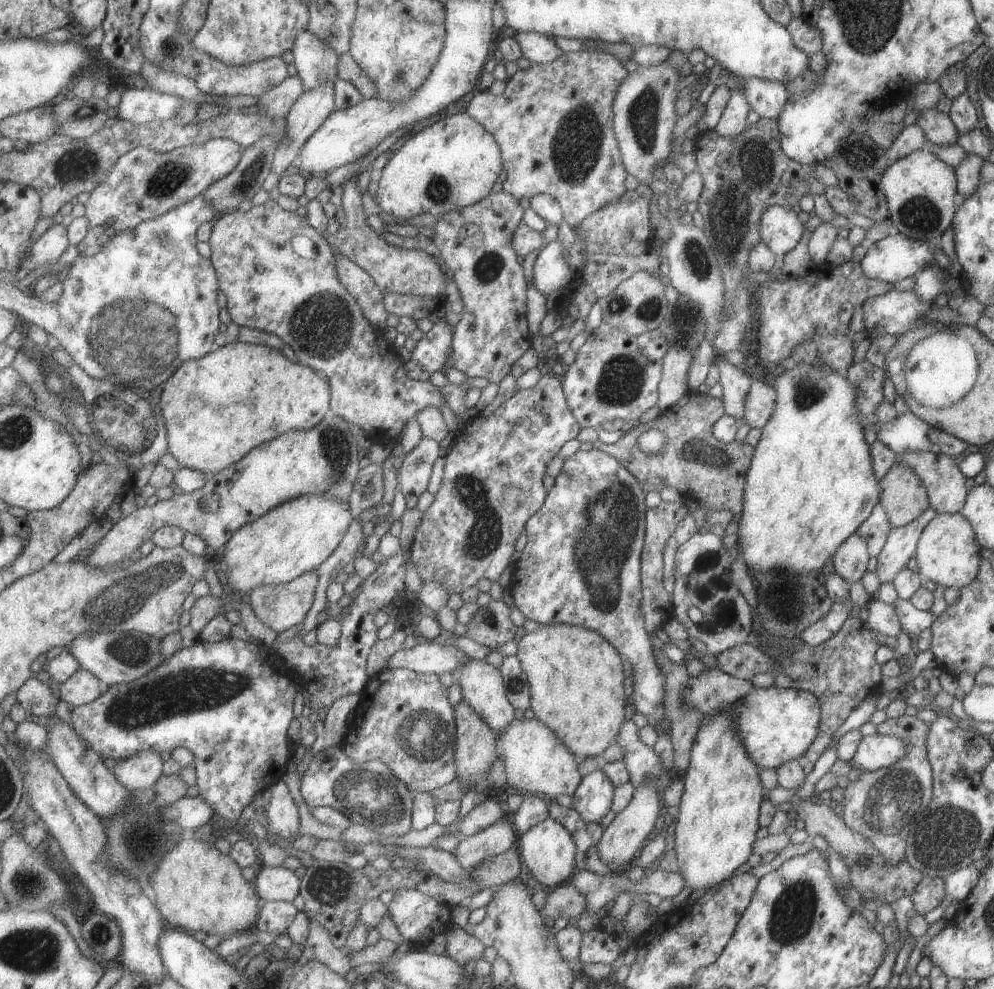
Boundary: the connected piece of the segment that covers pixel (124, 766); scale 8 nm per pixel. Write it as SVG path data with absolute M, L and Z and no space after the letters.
M139 750L131 756L119 759L112 770L121 784L130 791L150 789L164 773L164 761L158 752Z

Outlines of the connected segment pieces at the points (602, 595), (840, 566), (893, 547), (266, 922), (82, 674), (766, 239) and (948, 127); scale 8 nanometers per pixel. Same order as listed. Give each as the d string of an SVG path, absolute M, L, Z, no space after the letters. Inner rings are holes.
M578 449L576 453L567 458L564 462L562 471L555 479L553 488L548 493L546 504L539 510L537 514L527 521L526 534L527 543L521 551L520 558L513 562L513 574L509 590L514 598L515 606L521 609L521 612L529 619L534 620L542 625L554 625L565 623L575 625L590 631L597 631L615 650L619 651L632 664L632 689L633 689L633 706L637 712L645 716L649 725L657 731L657 726L663 728L666 725L666 730L669 730L669 724L665 718L664 709L664 684L665 677L660 671L658 662L653 656L652 644L649 641L648 630L644 626L643 613L641 611L642 600L642 583L641 583L641 554L644 543L644 528L645 528L645 511L644 495L641 484L637 479L618 461L606 452L599 449L590 449L581 451Z
M851 533L831 557L833 570L848 583L859 581L867 571L869 554L866 542L858 534Z
M927 507L917 518L902 527L890 527L885 544L876 556L876 577L878 583L892 582L895 575L907 564L907 560L913 557L916 542L923 527L937 513Z
M266 901L254 929L265 932L288 932L299 914L297 906L291 901Z
M79 669L67 682L59 685L60 697L70 707L86 705L97 700L105 687L102 680L90 670Z
M779 205L768 206L761 213L759 224L760 240L777 256L783 256L795 248L804 229L790 207Z
M936 108L919 111L917 114L915 124L923 131L926 140L931 144L947 146L956 143L958 132L948 114L943 114Z

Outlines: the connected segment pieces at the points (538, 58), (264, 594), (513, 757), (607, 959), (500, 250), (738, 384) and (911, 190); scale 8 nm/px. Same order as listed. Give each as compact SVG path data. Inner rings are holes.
M517 32L515 37L521 45L523 57L530 64L552 63L564 53L555 39L549 35L538 32Z
M317 569L307 571L300 577L294 578L291 582L281 583L280 585L261 585L251 590L249 596L251 608L255 615L263 624L269 626L273 631L280 633L291 627L300 627L305 620L307 612L311 610L315 602L315 590L319 584Z
M536 716L513 721L499 736L502 744L501 758L506 764L508 784L524 794L546 796L554 800L561 794L573 797L582 776L579 774L579 759L547 723Z
M601 928L582 932L579 960L584 963L612 963L619 956L618 942L615 937L605 933Z
M503 190L500 193L492 192L481 202L465 209L444 214L433 228L436 233L433 242L457 284L464 306L462 318L455 326L451 360L453 366L468 377L486 378L489 382L499 384L511 374L513 364L533 346L528 322L530 282L522 265L523 259L513 246L514 232L523 224L525 213L519 199Z
M719 354L715 366L719 370L718 384L722 388L722 403L724 414L733 417L737 422L742 421L744 413L744 400L750 389L751 379L737 366L723 362Z
M922 148L889 164L883 171L880 187L888 204L888 219L899 234L935 245L939 241L940 234L943 234L943 230L952 224L952 216L958 203L954 168L939 160L931 151Z

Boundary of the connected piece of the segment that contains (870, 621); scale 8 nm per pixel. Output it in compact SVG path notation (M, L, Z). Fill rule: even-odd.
M873 596L866 609L867 619L863 622L864 626L877 635L896 637L901 632L899 619L891 603L882 603Z

